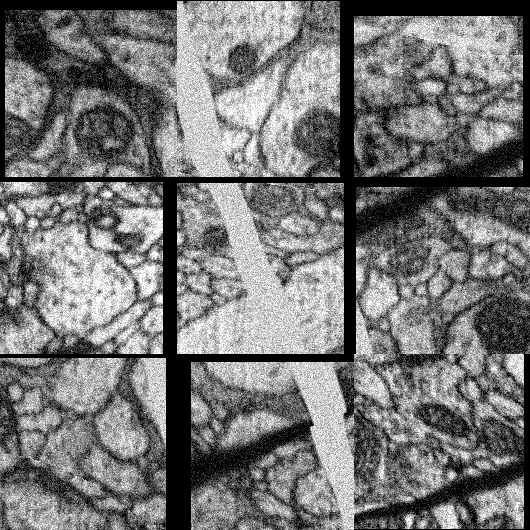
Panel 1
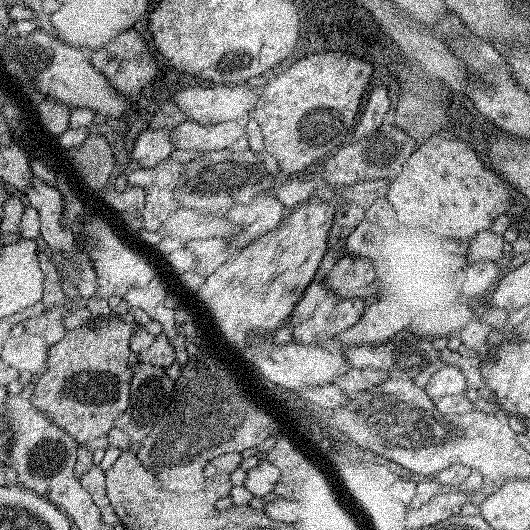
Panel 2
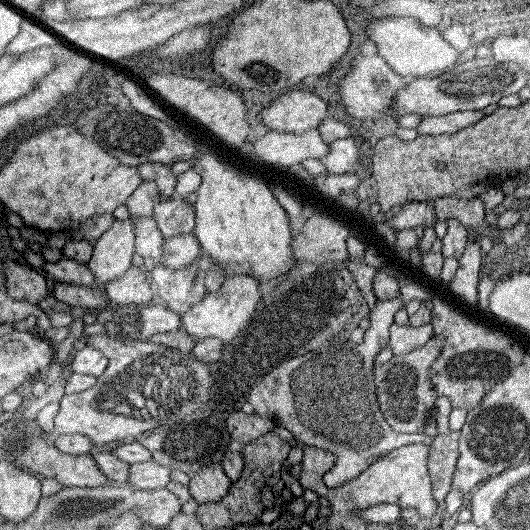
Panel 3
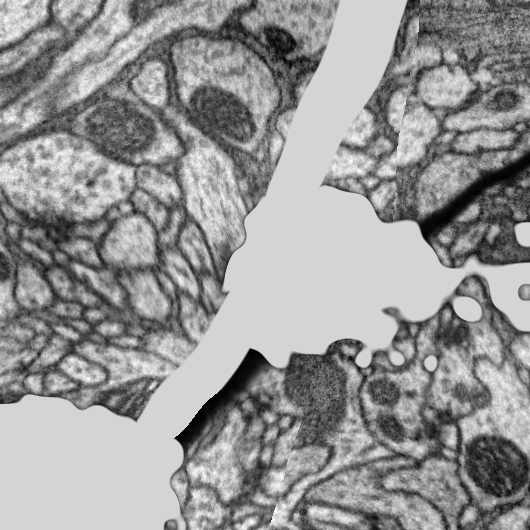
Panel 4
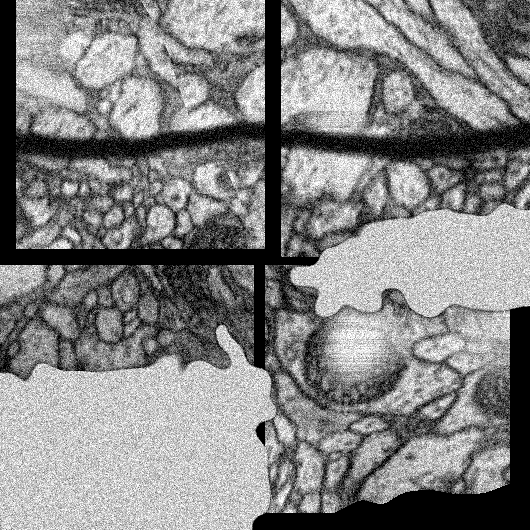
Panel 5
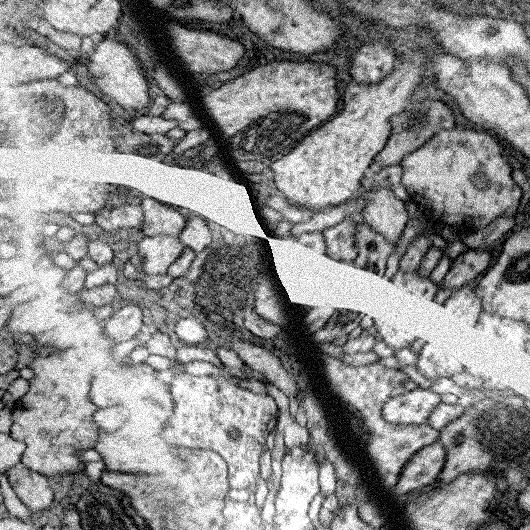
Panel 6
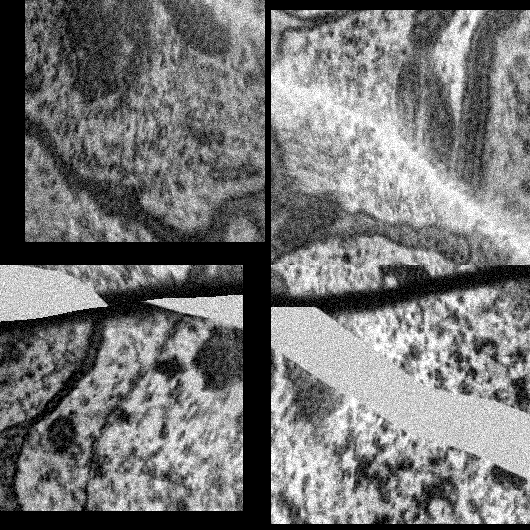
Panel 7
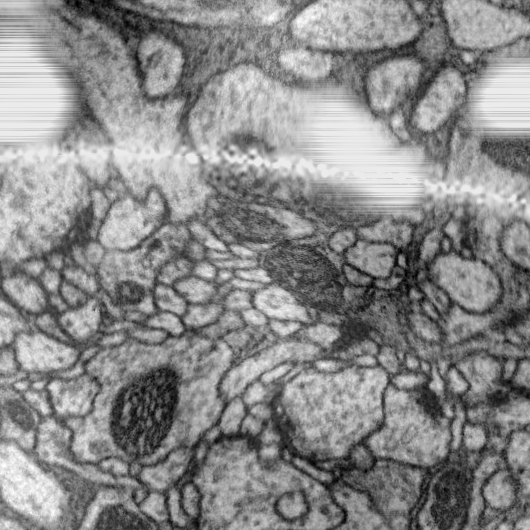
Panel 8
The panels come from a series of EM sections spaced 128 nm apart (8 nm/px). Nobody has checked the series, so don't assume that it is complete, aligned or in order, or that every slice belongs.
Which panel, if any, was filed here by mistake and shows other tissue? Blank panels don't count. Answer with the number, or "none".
7

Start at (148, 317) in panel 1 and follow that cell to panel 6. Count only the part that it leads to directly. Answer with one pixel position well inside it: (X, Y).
(126, 324)

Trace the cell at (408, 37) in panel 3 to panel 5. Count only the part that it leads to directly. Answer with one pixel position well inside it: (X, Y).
(109, 58)

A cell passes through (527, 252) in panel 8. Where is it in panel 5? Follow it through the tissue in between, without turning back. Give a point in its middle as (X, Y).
(40, 211)

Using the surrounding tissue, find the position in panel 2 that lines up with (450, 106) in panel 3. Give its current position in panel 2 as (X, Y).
(36, 85)

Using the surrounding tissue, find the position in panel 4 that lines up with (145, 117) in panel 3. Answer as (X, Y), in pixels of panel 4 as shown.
(149, 111)

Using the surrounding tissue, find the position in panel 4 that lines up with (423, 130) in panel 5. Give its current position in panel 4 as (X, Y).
(121, 117)

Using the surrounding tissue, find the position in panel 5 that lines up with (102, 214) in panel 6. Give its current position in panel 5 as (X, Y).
(112, 179)

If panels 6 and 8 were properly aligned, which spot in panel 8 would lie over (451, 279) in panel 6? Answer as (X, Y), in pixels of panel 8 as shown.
(41, 304)

